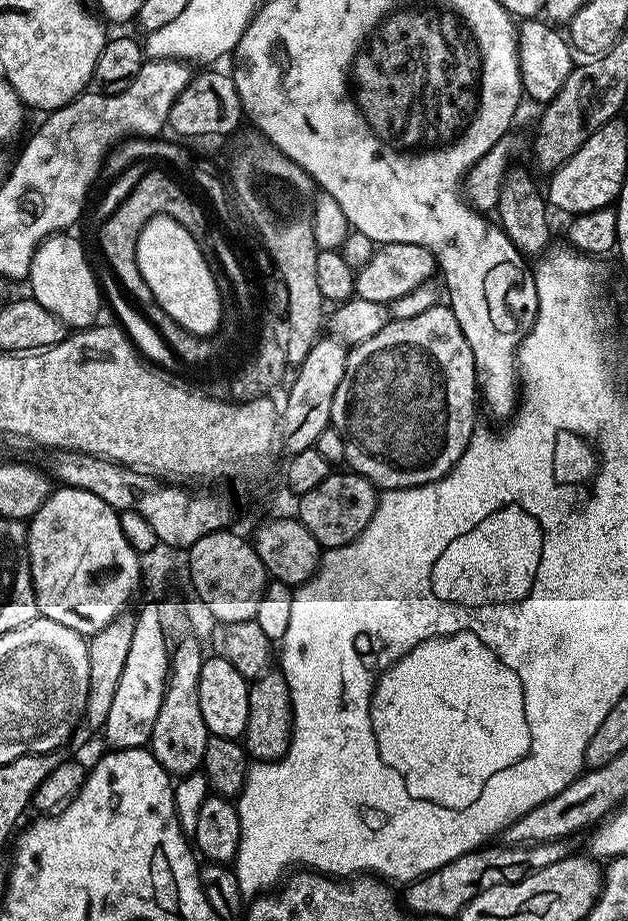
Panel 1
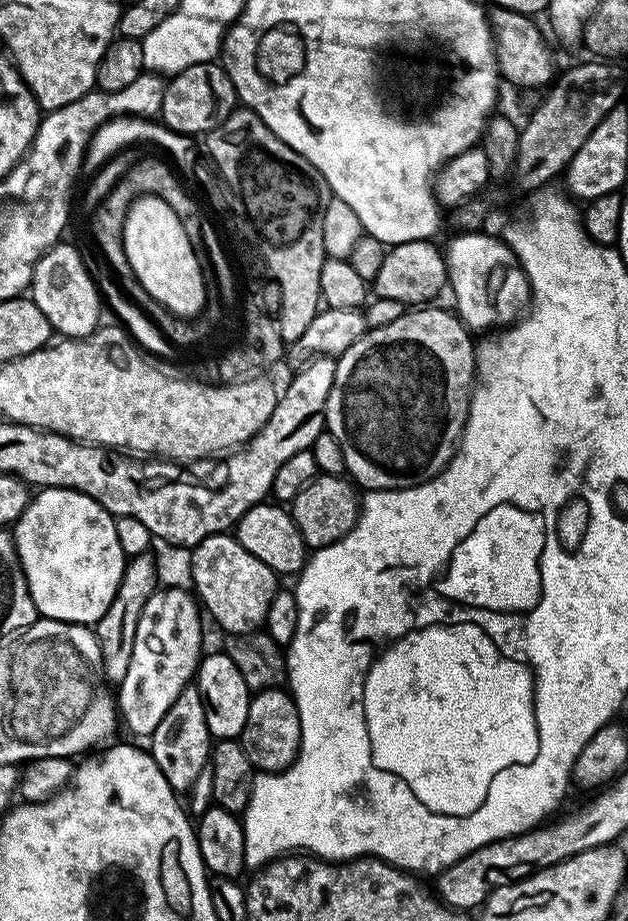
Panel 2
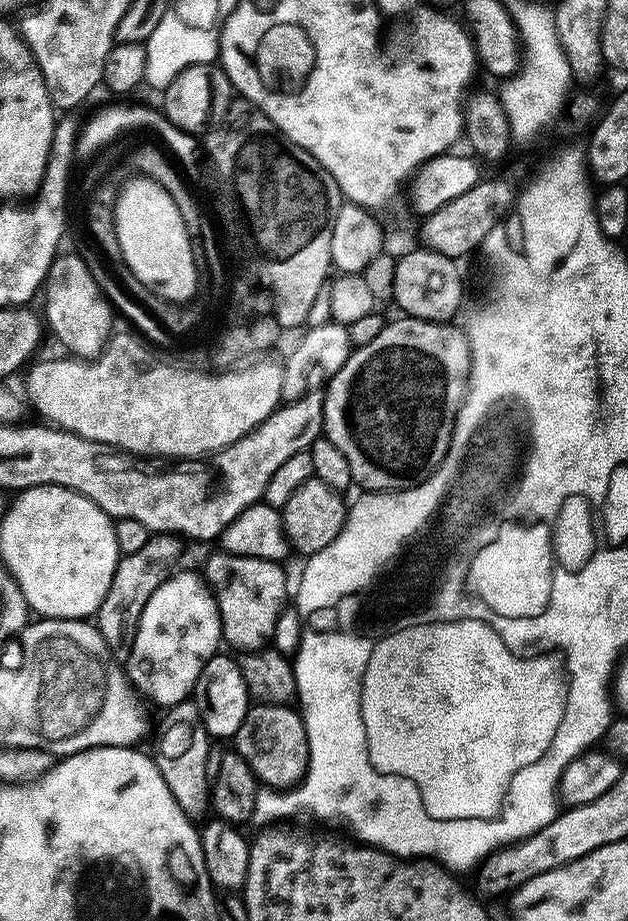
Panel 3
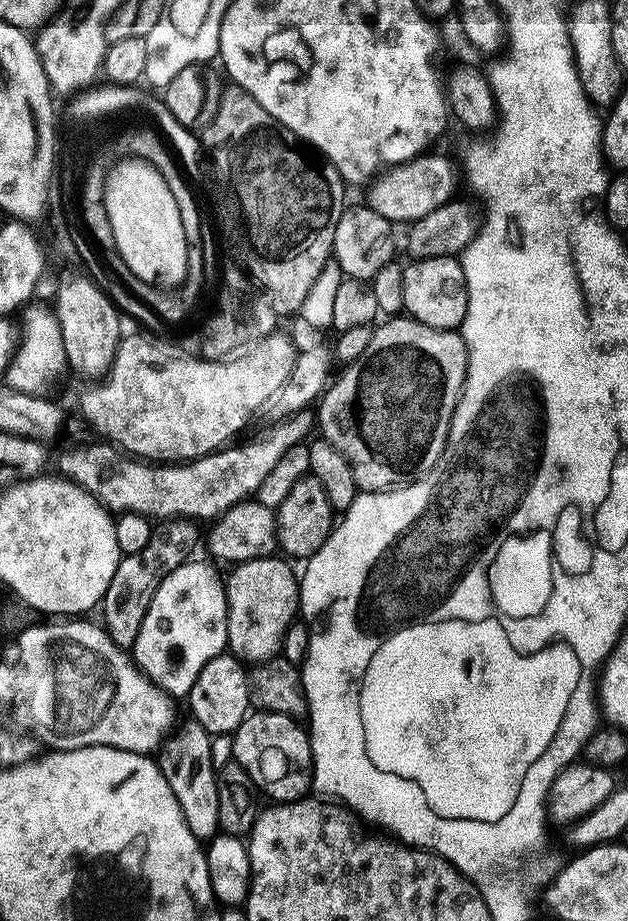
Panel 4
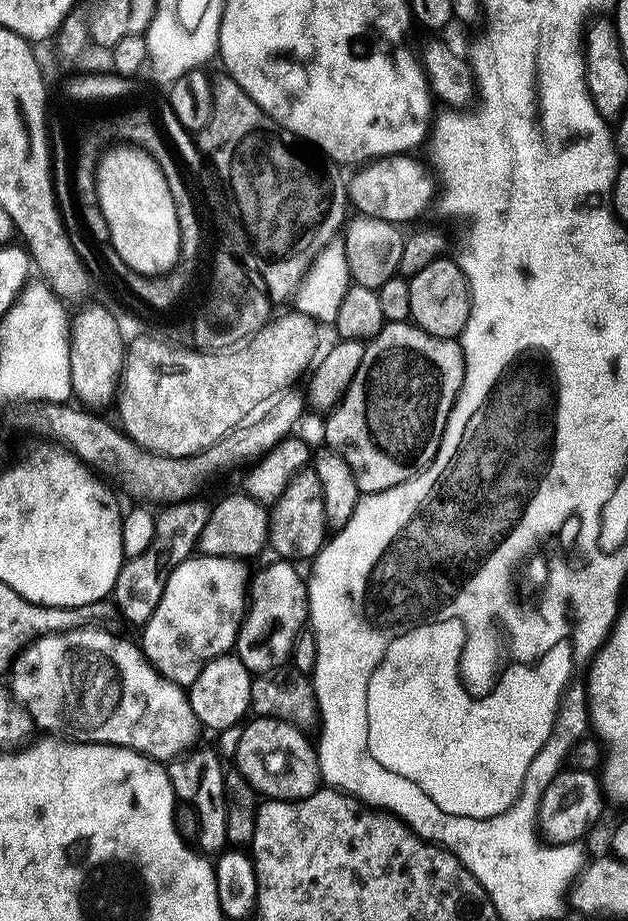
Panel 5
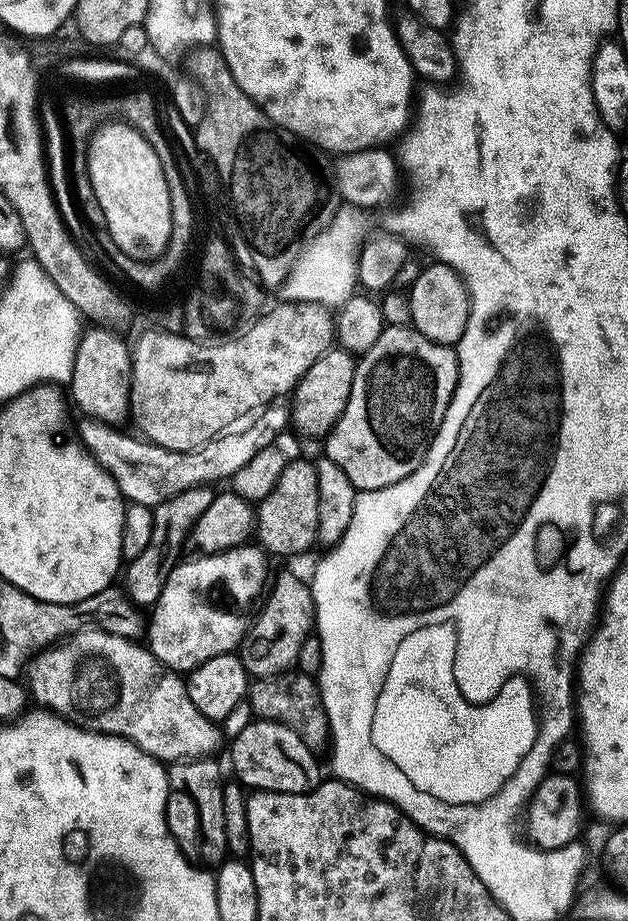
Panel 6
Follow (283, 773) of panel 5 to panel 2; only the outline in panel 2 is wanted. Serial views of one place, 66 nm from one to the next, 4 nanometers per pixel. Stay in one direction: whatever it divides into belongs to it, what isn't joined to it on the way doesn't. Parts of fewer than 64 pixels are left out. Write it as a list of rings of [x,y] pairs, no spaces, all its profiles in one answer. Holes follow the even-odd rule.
[[[278,687],[257,692],[249,699],[246,726],[238,739],[253,768],[260,772],[282,772],[295,762],[300,752],[301,734],[296,703],[283,687]]]

